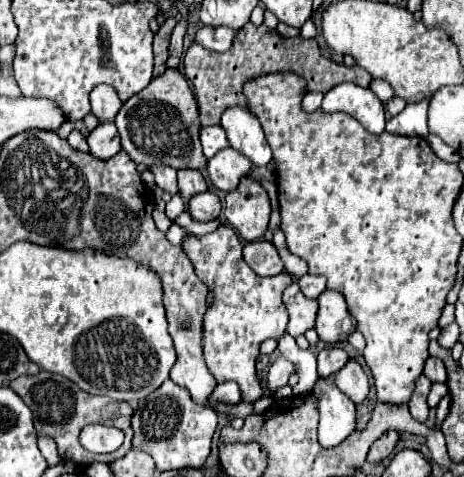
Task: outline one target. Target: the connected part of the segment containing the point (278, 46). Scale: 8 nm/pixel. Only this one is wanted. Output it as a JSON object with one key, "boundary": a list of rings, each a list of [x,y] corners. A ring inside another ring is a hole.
{"boundary":[[[253,23],[243,25],[243,29],[235,33],[235,41],[227,53],[211,53],[203,49],[203,45],[193,41],[183,59],[183,75],[193,85],[199,103],[201,125],[217,125],[223,109],[227,107],[233,105],[247,107],[247,99],[243,95],[243,83],[261,73],[277,73],[277,71],[293,71],[307,81],[309,91],[321,91],[321,93],[327,93],[331,87],[345,81],[351,81],[361,87],[369,87],[371,83],[371,75],[367,71],[325,59],[319,53],[319,45],[315,39],[303,39],[303,37],[283,39],[279,33],[267,29],[265,25],[255,27]]]}

